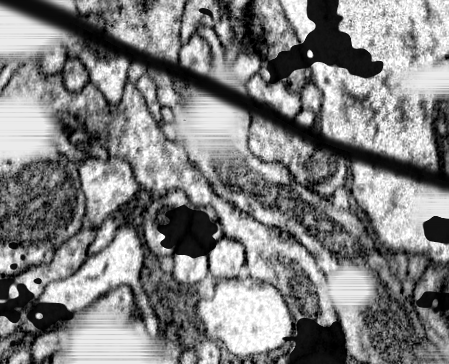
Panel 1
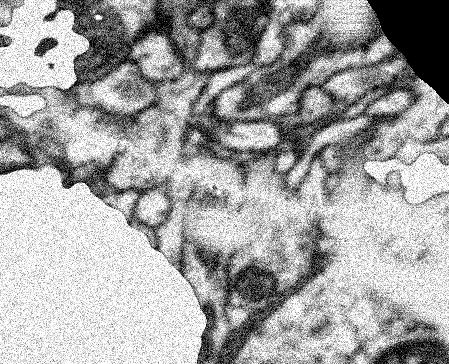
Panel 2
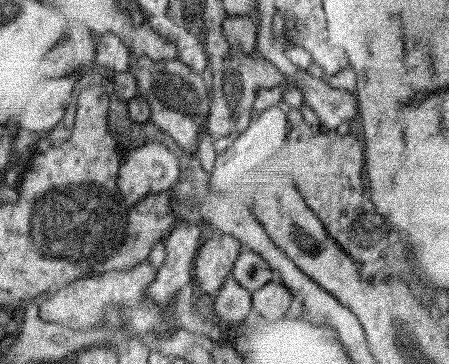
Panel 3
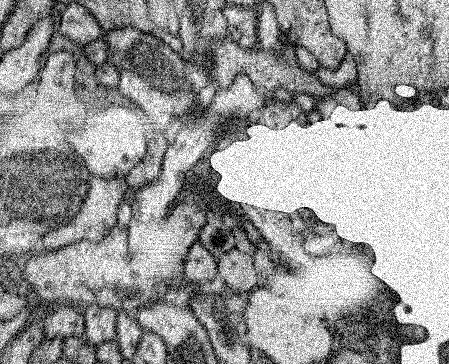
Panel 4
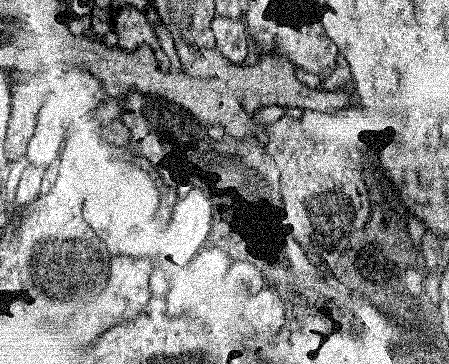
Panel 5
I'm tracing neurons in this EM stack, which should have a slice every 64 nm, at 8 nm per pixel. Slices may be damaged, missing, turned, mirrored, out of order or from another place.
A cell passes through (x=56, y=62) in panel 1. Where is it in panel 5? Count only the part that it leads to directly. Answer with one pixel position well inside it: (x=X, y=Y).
(x=108, y=113)

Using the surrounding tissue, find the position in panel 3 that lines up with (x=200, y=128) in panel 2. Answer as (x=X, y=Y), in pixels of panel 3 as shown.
(x=230, y=171)

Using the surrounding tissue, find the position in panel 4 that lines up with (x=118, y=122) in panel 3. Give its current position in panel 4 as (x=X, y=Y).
(x=84, y=87)

